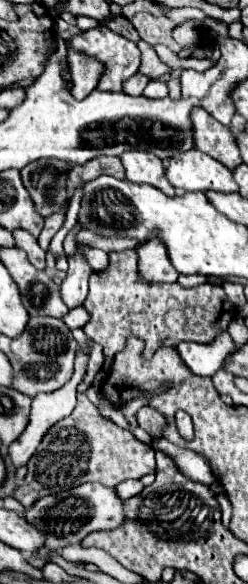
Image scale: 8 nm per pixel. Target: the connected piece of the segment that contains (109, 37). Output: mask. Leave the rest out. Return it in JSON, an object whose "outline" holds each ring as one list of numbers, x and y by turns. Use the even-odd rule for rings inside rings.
{"outline":[[99,24,87,32,79,32,70,41,70,45,77,52,83,52,89,58,95,58,103,64,103,74,101,80,97,84,97,90,109,90,109,92,123,92,123,82,127,78,131,78,141,64,141,52,137,48,137,44,133,44,131,40,127,40,125,36,109,30,105,24]]}

